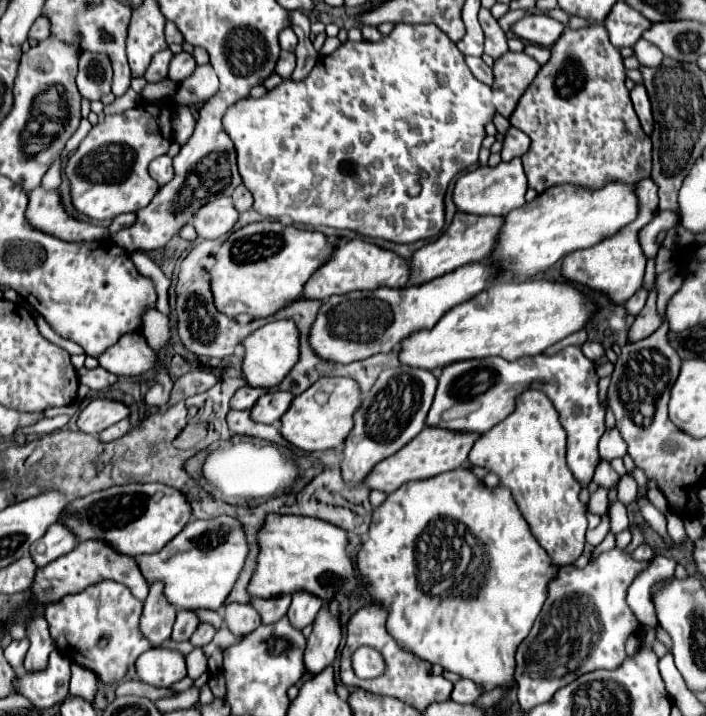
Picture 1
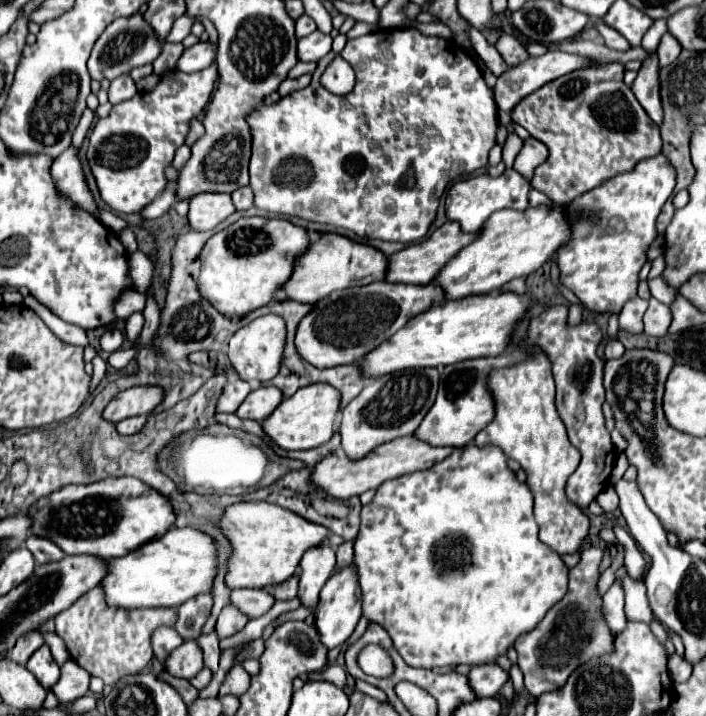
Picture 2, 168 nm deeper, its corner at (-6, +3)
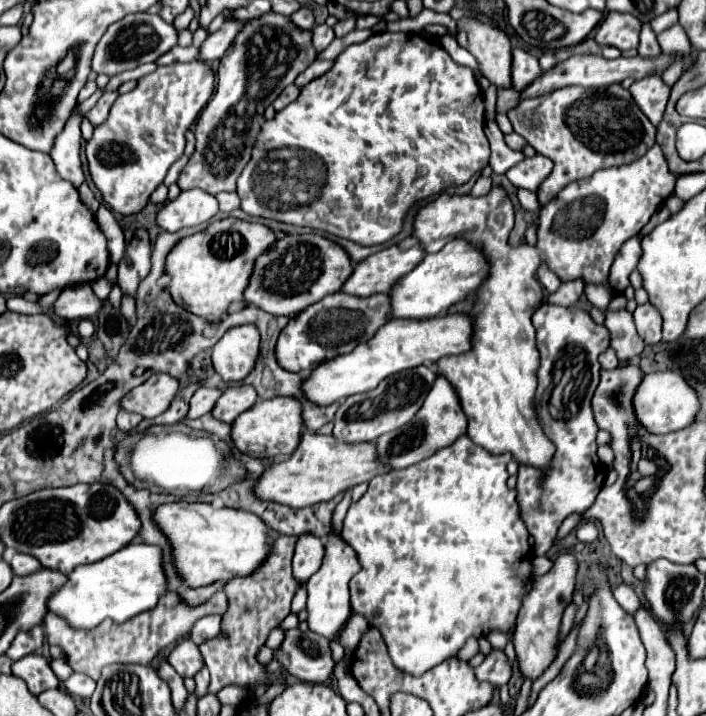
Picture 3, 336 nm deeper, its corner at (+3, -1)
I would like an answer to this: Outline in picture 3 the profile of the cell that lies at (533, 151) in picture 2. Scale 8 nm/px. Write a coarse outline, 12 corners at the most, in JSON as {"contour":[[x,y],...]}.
{"contour":[[534,154],[506,172],[516,188],[538,190],[552,162]]}

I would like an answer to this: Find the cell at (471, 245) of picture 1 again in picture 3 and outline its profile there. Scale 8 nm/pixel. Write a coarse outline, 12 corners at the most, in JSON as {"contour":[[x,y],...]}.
{"contour":[[406,238],[354,266],[342,292],[368,296],[392,286],[426,258]]}

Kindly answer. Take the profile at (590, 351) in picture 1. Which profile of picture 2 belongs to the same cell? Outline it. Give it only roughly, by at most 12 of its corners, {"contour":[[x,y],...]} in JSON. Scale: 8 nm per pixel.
{"contour":[[619,340],[605,346],[605,358],[621,358],[625,346]]}

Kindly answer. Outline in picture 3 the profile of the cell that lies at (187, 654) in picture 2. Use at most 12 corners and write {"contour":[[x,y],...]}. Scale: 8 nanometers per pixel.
{"contour":[[192,640],[176,644],[168,662],[182,678],[204,666]]}

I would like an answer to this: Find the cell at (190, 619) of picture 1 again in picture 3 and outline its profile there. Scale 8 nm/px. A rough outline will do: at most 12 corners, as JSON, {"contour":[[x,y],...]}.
{"contour":[[222,584],[186,588],[180,598],[186,606],[204,604]]}

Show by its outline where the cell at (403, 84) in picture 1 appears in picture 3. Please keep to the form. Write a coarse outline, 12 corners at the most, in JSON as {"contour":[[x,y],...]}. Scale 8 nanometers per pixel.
{"contour":[[380,32],[262,124],[242,210],[362,246],[488,164],[484,98]]}

